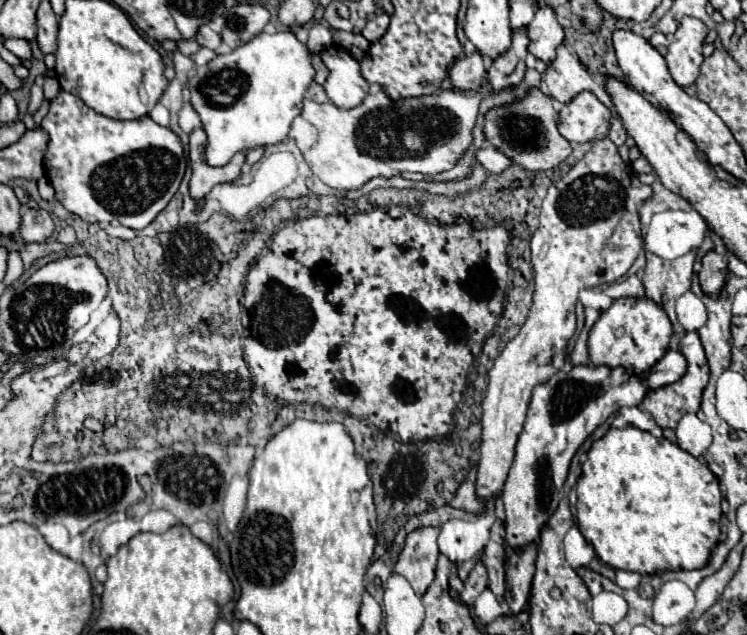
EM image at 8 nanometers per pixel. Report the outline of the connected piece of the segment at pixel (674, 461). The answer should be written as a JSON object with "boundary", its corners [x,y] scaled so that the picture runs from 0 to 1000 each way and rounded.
{"boundary":[[[838,671],[838,674],[817,674],[811,680],[809,690],[798,693],[793,699],[793,706],[787,709],[787,721],[779,731],[779,750],[774,756],[771,765],[774,775],[774,794],[771,794],[771,819],[774,819],[774,831],[779,838],[779,844],[795,860],[801,879],[811,888],[817,888],[825,898],[843,898],[843,901],[854,901],[854,904],[876,904],[876,901],[886,901],[886,898],[934,898],[942,894],[950,882],[953,863],[961,854],[964,844],[964,791],[967,791],[967,778],[964,778],[964,765],[961,765],[961,753],[950,743],[950,737],[945,734],[945,728],[940,721],[929,721],[921,718],[921,712],[910,709],[905,699],[900,699],[892,690],[876,690],[870,680],[859,680],[849,671]]]}

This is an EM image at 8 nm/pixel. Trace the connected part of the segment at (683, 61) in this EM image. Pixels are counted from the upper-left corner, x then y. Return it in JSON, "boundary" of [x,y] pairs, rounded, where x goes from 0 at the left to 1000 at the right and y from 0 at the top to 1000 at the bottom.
{"boundary":[[[916,25],[905,54],[900,57],[900,66],[892,85],[892,101],[902,129],[913,139],[929,132],[937,117],[937,101],[942,94],[940,69],[945,54],[948,54],[948,44],[940,31]]]}

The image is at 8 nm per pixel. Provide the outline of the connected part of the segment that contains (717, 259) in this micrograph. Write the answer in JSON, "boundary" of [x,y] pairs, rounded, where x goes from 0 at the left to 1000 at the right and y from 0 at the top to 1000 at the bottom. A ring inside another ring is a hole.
{"boundary":[[[956,394],[948,397],[940,406],[940,425],[934,428],[940,460],[948,460],[948,466],[959,466],[964,454],[969,454],[969,441],[975,438],[975,409],[967,400],[959,400]]]}

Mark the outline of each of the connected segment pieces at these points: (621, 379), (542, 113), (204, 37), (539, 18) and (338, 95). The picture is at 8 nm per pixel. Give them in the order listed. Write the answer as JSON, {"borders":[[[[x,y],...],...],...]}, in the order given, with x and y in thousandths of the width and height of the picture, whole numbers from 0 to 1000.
{"borders":[[[[894,551],[865,589],[865,598],[841,589],[835,580],[774,573],[763,586],[744,586],[728,605],[712,614],[701,680],[691,699],[691,721],[672,772],[677,800],[677,863],[699,863],[720,850],[723,831],[742,809],[752,784],[752,762],[760,734],[776,699],[830,639],[854,639],[867,614],[889,611],[910,598],[918,586],[918,567],[910,554]]],[[[710,139],[699,157],[656,170],[648,180],[648,217],[699,268],[728,271],[752,258],[766,239],[763,224],[747,208],[744,195],[747,176],[739,167],[739,154],[734,154],[720,139]]],[[[270,41],[270,44],[265,47],[265,57],[262,57],[262,66],[265,66],[268,72],[273,72],[273,76],[281,76],[281,79],[289,79],[289,76],[295,72],[297,60],[295,60],[295,54],[284,50],[284,47],[278,44],[278,41]]],[[[723,9],[704,47],[710,60],[707,82],[731,101],[739,98],[744,91],[744,76],[755,63],[755,47],[744,31],[744,19],[736,9]]],[[[442,72],[428,88],[439,107],[434,139],[442,161],[461,173],[477,170],[493,151],[493,129],[482,113],[482,101],[458,72]]]]}

